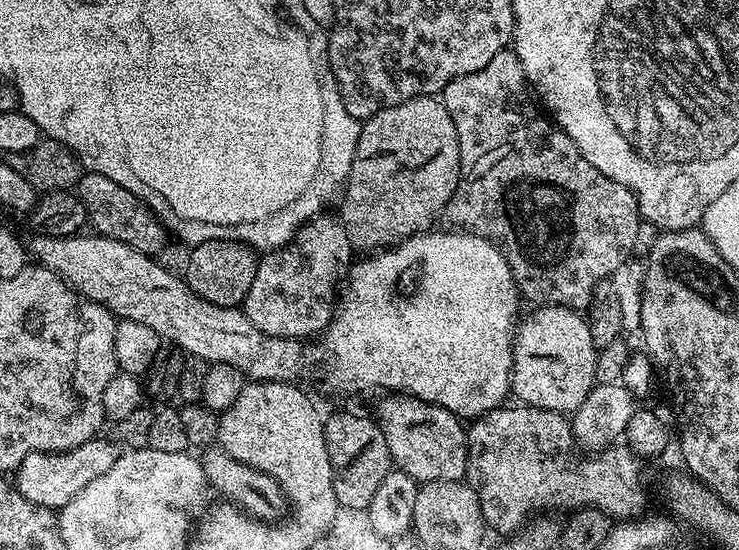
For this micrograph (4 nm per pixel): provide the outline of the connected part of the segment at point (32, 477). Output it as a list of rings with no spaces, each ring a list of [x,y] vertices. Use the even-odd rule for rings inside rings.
[[[111,439],[87,440],[82,446],[72,448],[69,452],[31,452],[22,458],[22,462],[14,473],[14,487],[22,494],[22,498],[30,498],[38,506],[58,510],[70,502],[94,478],[106,474],[110,466],[114,466],[118,448]]]

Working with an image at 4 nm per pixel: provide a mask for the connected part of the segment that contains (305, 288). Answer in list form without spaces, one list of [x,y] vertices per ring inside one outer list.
[[[335,215],[316,216],[305,223],[289,244],[265,251],[259,257],[242,310],[266,334],[305,338],[316,324],[317,329],[323,330],[332,321],[342,277],[353,263],[354,249],[344,225]]]

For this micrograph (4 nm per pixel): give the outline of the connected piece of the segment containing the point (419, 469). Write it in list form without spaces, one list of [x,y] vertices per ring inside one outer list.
[[[388,394],[383,398],[374,411],[374,420],[386,438],[386,446],[390,446],[393,465],[420,484],[464,480],[468,470],[468,434],[465,425],[460,425],[461,417],[416,396]]]

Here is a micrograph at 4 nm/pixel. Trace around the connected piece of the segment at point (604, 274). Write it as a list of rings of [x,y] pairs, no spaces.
[[[505,50],[494,54],[494,58],[490,58],[490,62],[486,62],[486,66],[482,66],[482,70],[474,70],[474,74],[454,78],[444,87],[442,99],[450,118],[454,122],[454,130],[458,134],[458,146],[460,147],[458,186],[454,190],[450,202],[446,202],[442,213],[443,223],[448,223],[445,225],[449,229],[469,232],[470,235],[493,244],[502,254],[502,258],[506,258],[519,295],[525,301],[527,301],[526,299],[533,300],[533,305],[536,306],[553,304],[563,308],[587,309],[588,303],[592,300],[594,289],[603,280],[611,278],[618,270],[618,266],[628,263],[633,255],[632,247],[635,246],[636,239],[640,236],[640,224],[642,225],[640,207],[635,194],[626,186],[622,186],[622,182],[614,182],[610,178],[606,178],[606,174],[602,174],[602,170],[590,166],[590,162],[586,162],[586,158],[582,158],[578,146],[574,146],[571,138],[563,130],[557,128],[555,123],[541,111],[528,87],[528,79],[524,77],[524,71],[522,70],[522,62],[516,56],[515,51]]]

